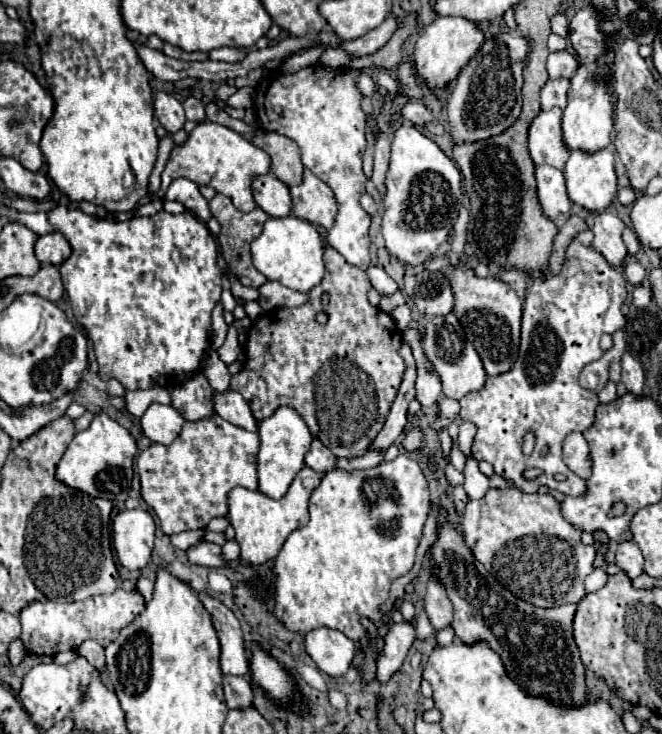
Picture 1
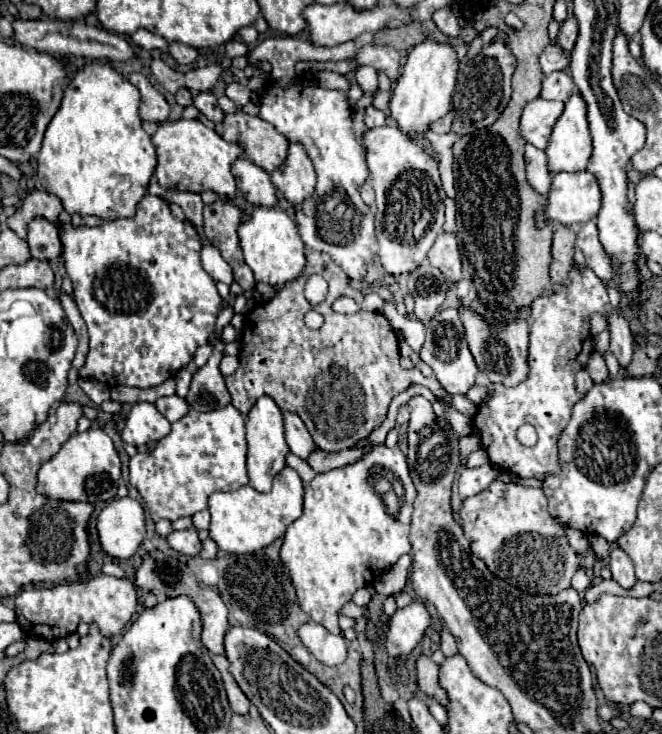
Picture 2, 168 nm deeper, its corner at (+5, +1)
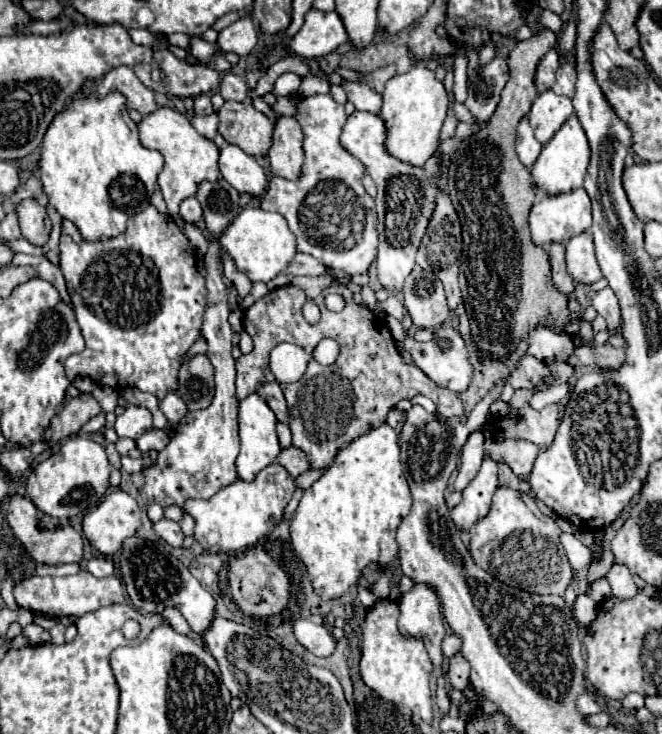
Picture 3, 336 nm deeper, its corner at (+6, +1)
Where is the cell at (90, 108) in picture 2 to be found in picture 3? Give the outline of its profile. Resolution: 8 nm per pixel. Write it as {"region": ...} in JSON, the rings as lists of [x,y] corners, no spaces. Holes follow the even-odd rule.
{"region":[[[109,92],[105,98],[77,98],[51,122],[41,144],[41,184],[49,198],[49,204],[59,216],[71,220],[83,240],[95,242],[113,238],[125,230],[131,216],[143,212],[149,206],[151,194],[157,188],[157,174],[163,168],[163,156],[157,150],[147,150],[139,142],[137,124],[129,118],[125,98],[117,92]]]}

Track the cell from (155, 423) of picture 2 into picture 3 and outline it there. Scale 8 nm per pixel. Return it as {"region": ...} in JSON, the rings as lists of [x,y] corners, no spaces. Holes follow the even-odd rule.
{"region":[[[127,406],[127,410],[121,416],[117,416],[113,428],[119,438],[137,440],[141,434],[145,434],[147,430],[153,428],[151,412],[141,406]]]}

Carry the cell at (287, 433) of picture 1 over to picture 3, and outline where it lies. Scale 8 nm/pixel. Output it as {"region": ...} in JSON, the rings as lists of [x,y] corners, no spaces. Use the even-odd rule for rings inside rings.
{"region":[[[249,394],[247,398],[239,400],[239,418],[237,418],[237,422],[239,422],[239,440],[241,440],[241,450],[239,450],[239,456],[235,460],[237,480],[253,480],[255,474],[259,470],[263,470],[265,466],[273,464],[277,454],[281,452],[277,432],[275,432],[277,418],[259,394]]]}

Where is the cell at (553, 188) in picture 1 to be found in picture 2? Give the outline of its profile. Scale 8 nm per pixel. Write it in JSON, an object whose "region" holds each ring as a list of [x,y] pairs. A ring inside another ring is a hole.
{"region":[[[526,144],[526,178],[538,194],[548,194],[552,186],[552,172],[548,170],[548,158],[542,150]]]}

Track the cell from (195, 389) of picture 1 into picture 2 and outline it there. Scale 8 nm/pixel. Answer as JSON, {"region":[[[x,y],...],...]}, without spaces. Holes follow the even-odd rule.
{"region":[[[178,394],[168,396],[168,398],[160,398],[160,400],[156,402],[156,408],[158,408],[170,422],[178,422],[178,420],[184,418],[184,414],[188,414],[188,410],[190,410],[186,398],[180,398]]]}

